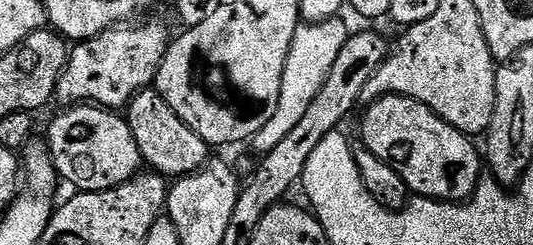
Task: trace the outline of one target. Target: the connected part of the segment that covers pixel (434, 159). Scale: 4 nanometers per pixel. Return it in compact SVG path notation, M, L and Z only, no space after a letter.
M380 97L363 112L362 144L394 167L415 196L464 203L477 192L482 153L472 146L469 134L450 127L430 107L409 97Z

